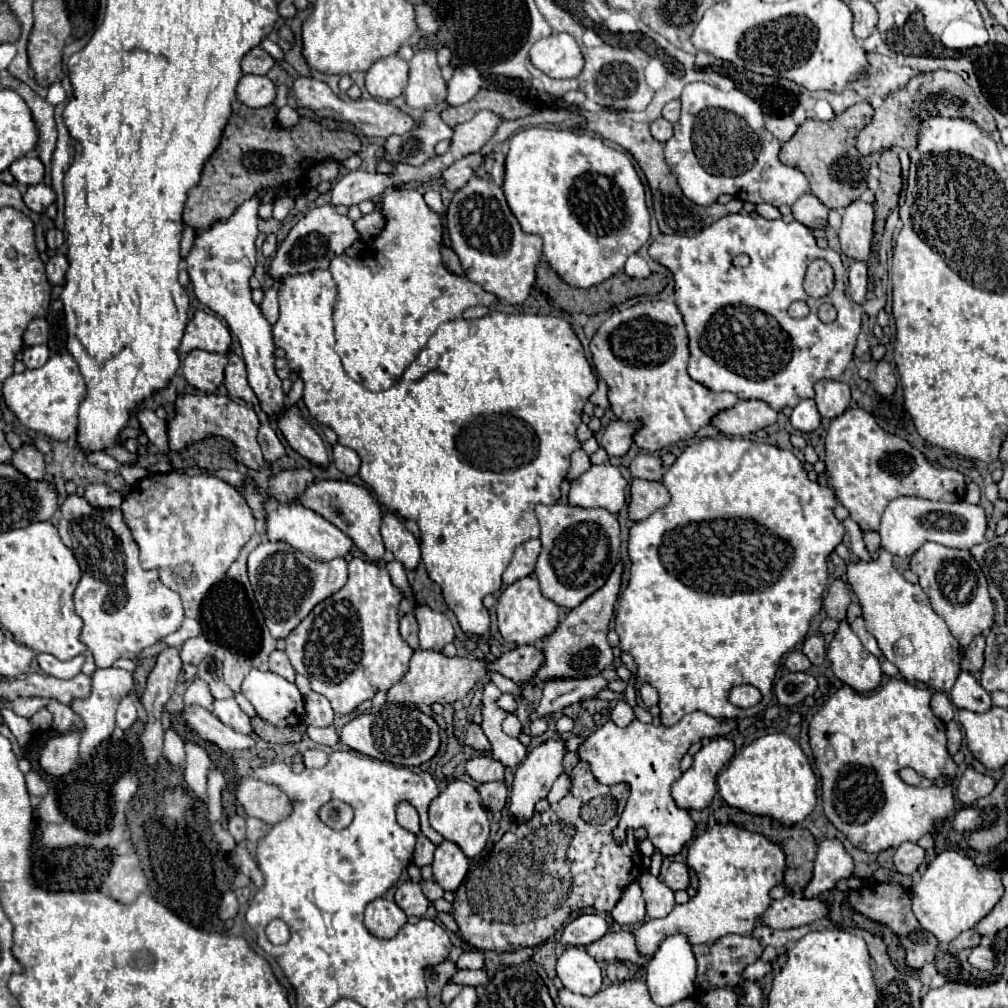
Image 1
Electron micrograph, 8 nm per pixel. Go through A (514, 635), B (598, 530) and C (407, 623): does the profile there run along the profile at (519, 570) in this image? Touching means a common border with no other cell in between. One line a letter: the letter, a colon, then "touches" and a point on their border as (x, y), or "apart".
A: touches (518, 579)
B: touches (538, 554)
C: apart

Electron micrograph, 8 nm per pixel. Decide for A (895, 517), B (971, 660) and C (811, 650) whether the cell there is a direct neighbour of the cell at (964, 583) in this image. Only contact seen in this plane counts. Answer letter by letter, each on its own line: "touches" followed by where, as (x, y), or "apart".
A: touches (938, 543)
B: touches (970, 642)
C: apart

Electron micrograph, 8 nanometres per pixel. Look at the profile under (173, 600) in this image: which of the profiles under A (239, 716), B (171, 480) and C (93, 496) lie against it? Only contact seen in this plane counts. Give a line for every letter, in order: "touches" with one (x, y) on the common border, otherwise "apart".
A: apart
B: touches (153, 567)
C: touches (97, 505)

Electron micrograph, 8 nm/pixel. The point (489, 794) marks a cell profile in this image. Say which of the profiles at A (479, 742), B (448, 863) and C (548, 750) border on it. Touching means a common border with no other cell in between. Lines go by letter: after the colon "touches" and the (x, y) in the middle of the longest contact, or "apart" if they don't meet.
A: apart
B: apart
C: touches (508, 797)

